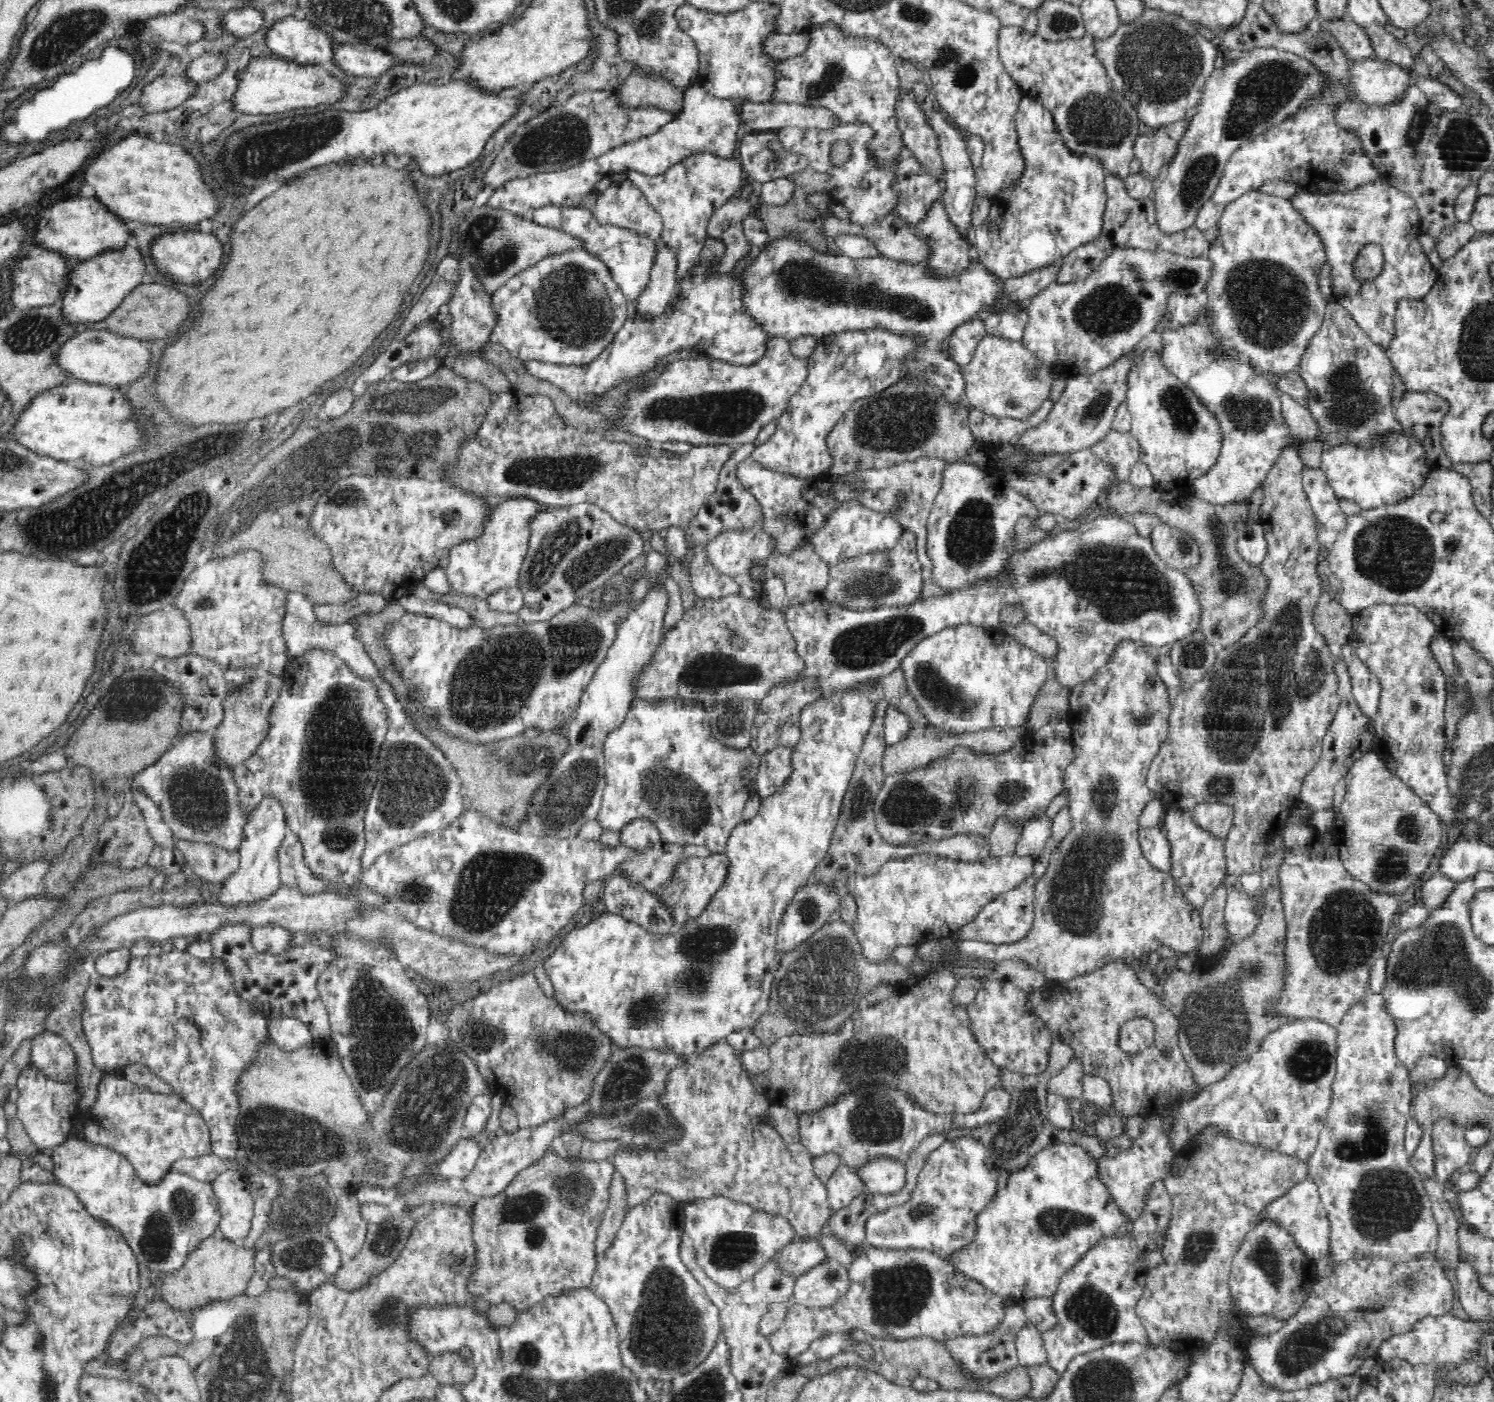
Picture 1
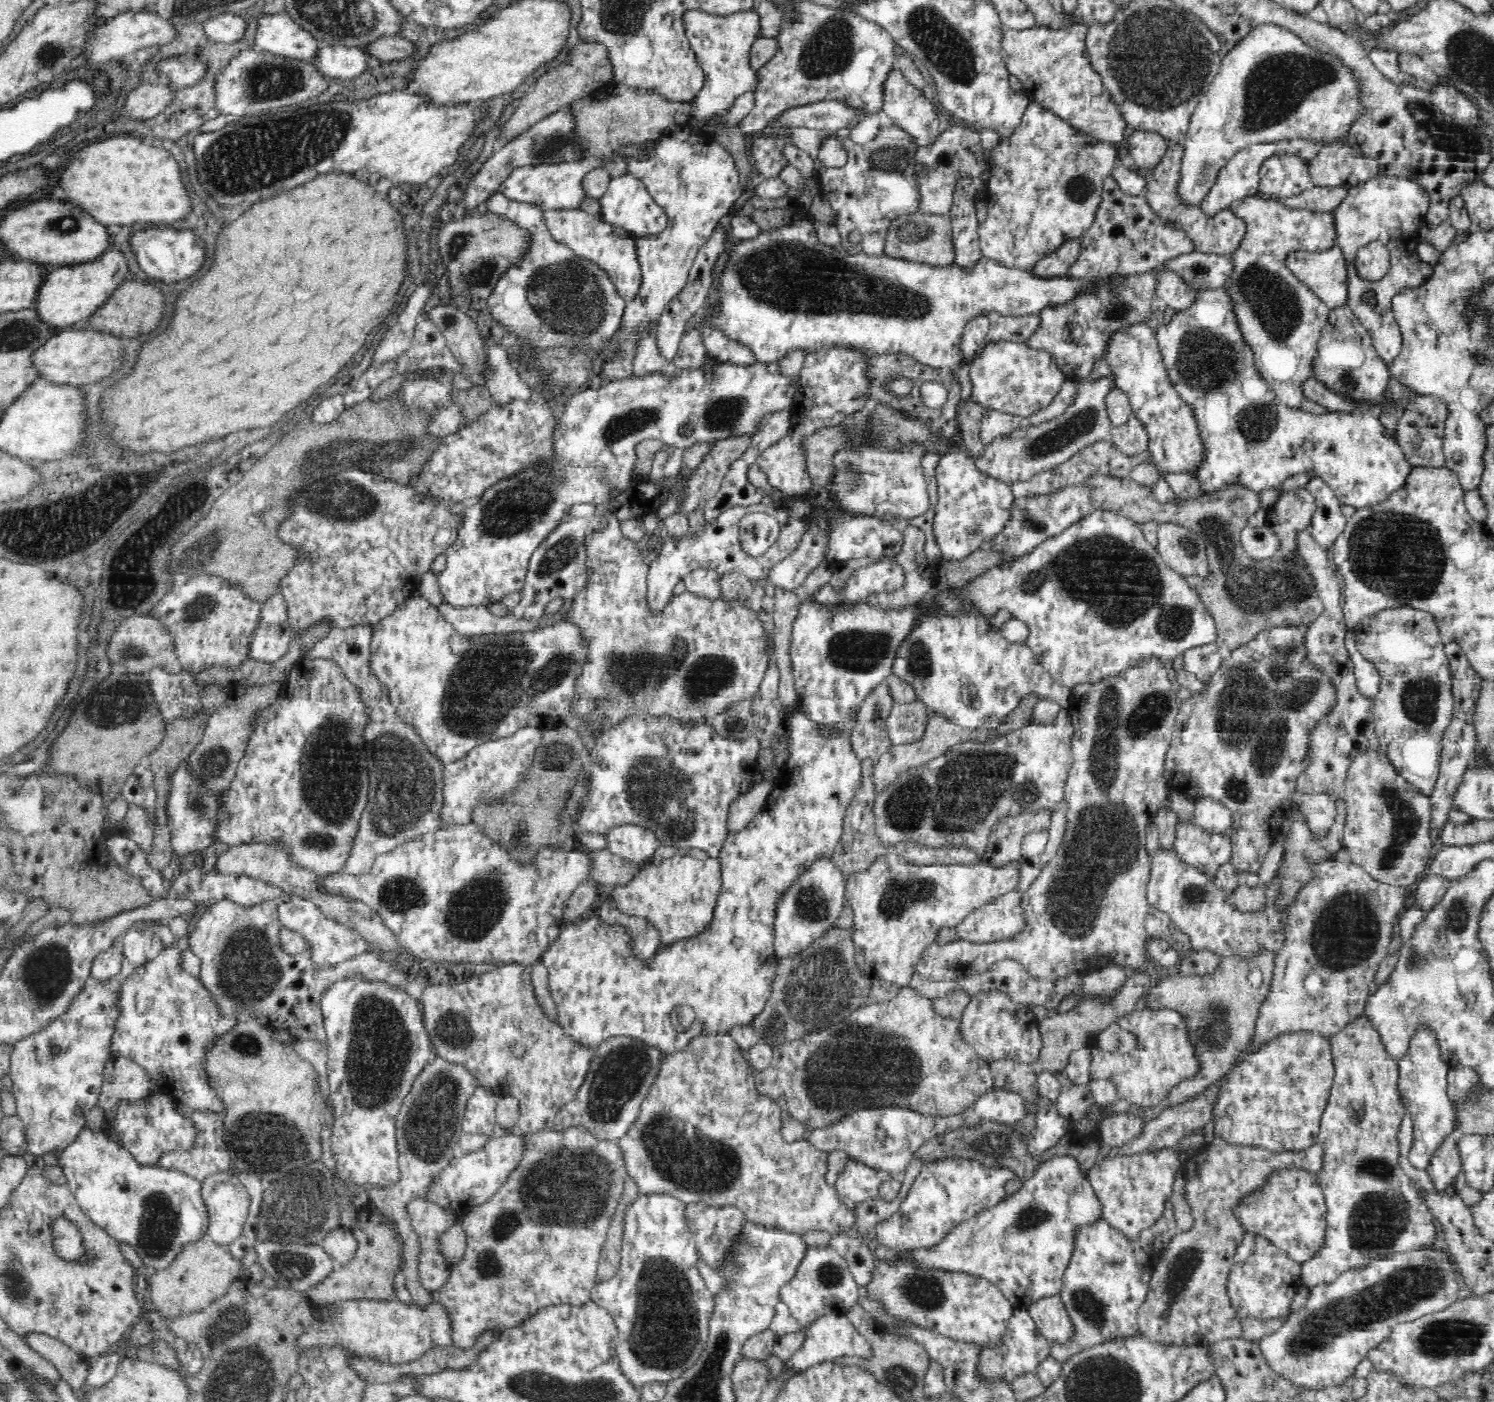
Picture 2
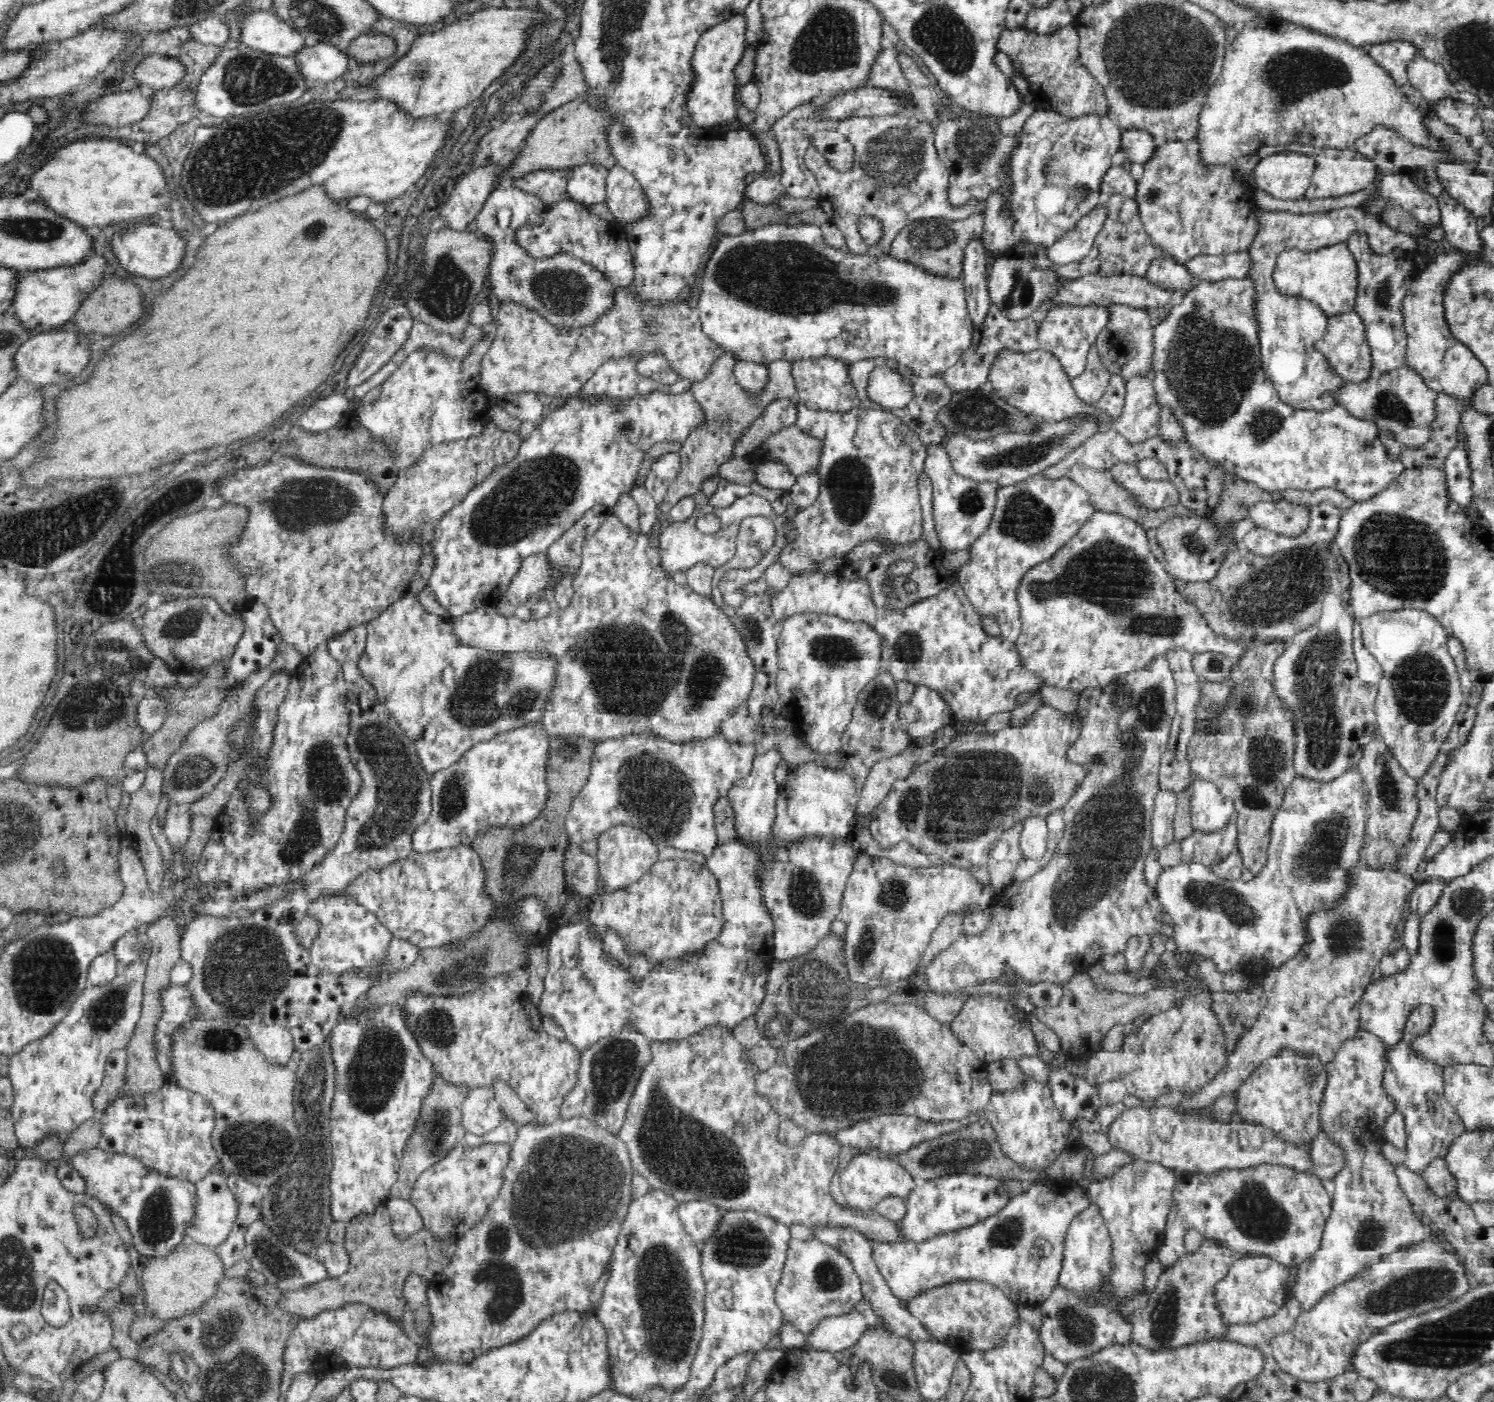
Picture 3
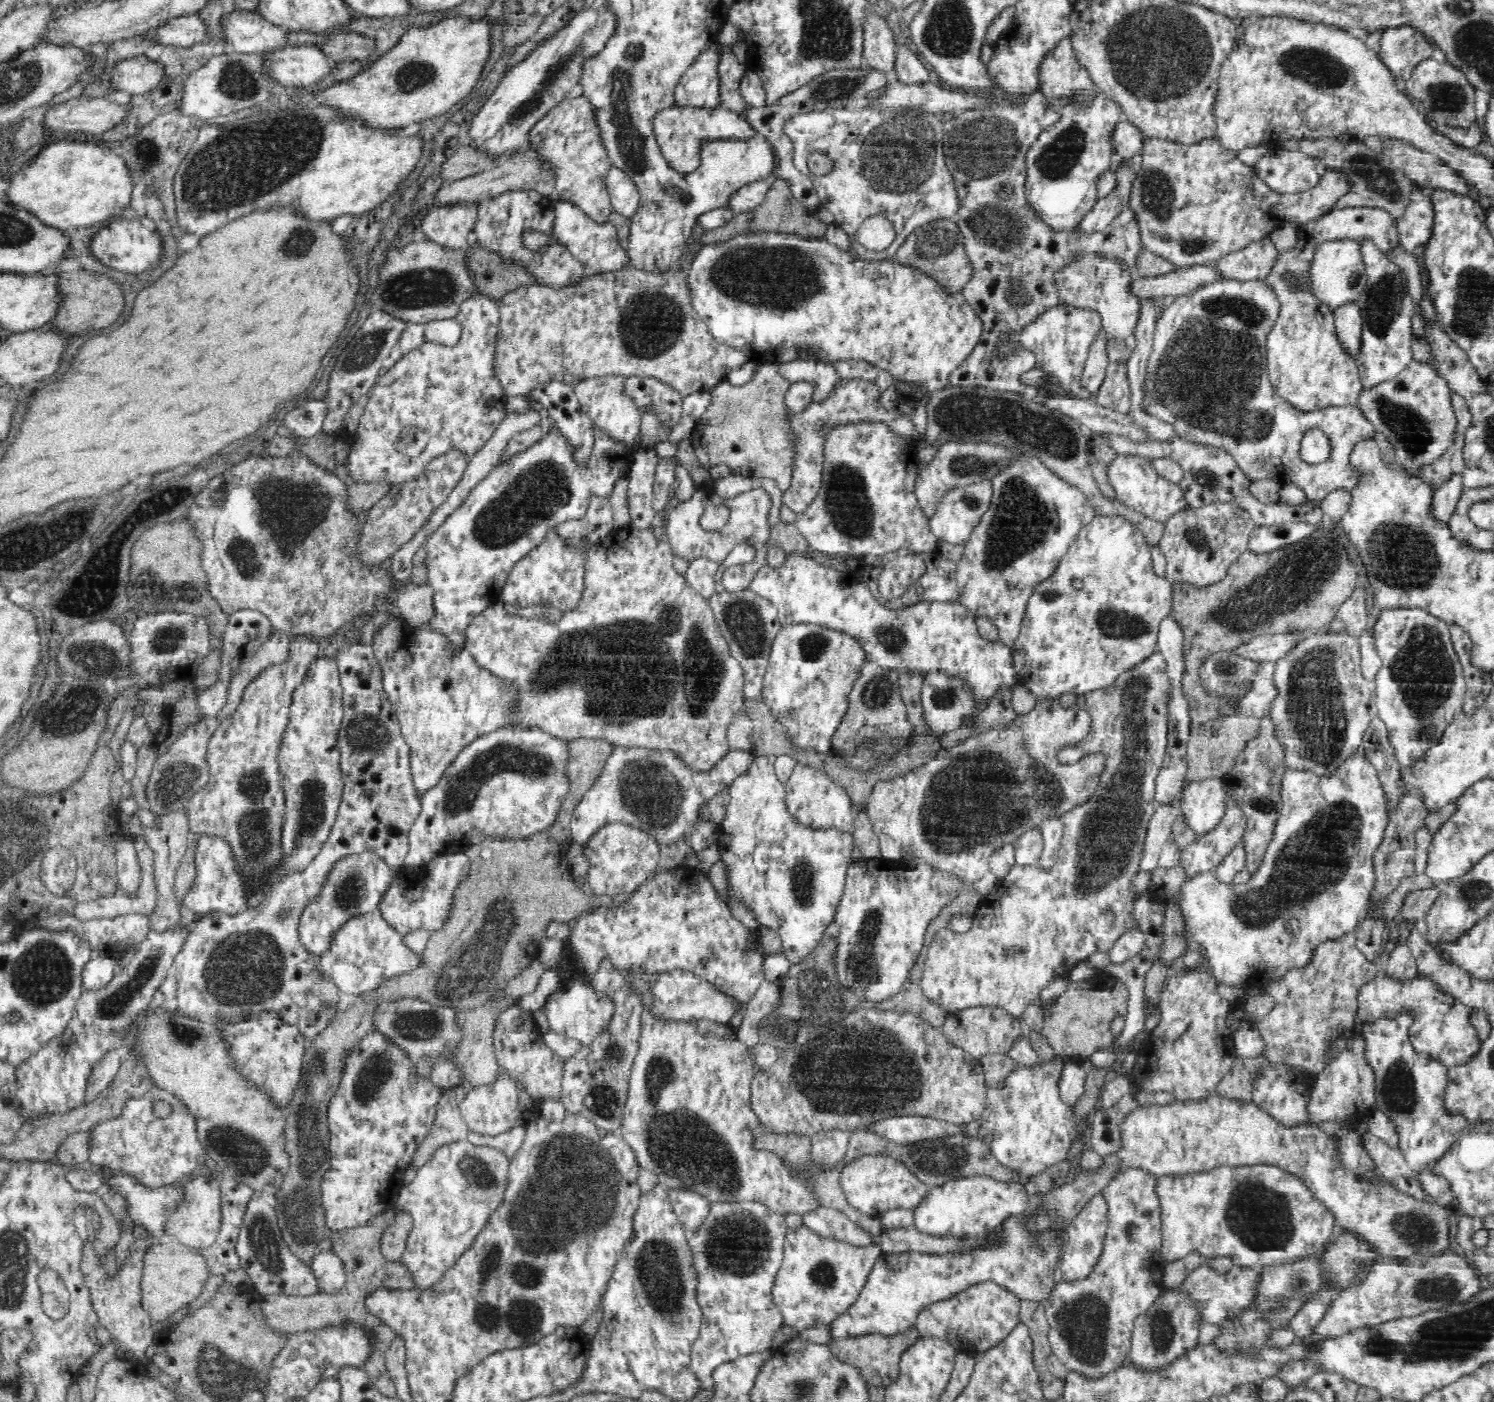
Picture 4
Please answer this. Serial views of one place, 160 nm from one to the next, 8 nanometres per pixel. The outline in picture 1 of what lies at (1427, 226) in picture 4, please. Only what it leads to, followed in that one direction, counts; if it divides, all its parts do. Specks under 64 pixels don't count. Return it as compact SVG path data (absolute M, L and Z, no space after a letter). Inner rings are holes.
M1374 180L1366 182L1354 190L1346 192L1330 192L1328 195L1316 195L1314 192L1300 192L1291 200L1292 205L1302 214L1310 226L1321 234L1325 241L1326 261L1332 265L1332 275L1334 275L1334 292L1332 301L1340 303L1353 320L1362 328L1364 332L1383 351L1390 348L1390 342L1394 338L1396 303L1398 300L1408 297L1408 299L1421 299L1426 296L1437 280L1437 270L1430 262L1430 259L1423 252L1420 245L1421 220L1417 202L1406 192L1392 186L1389 182ZM1368 244L1380 244L1384 250L1384 270L1382 274L1374 280L1368 282L1358 282L1353 275L1353 262L1356 255Z

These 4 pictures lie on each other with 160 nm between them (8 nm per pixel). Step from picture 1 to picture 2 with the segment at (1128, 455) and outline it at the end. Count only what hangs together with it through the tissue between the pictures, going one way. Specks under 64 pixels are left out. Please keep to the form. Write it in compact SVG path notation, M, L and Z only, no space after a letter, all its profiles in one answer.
M1131 411L1129 419L1123 425L1111 429L1110 436L1117 448L1126 452L1126 455L1136 456L1149 448L1150 437L1134 411Z

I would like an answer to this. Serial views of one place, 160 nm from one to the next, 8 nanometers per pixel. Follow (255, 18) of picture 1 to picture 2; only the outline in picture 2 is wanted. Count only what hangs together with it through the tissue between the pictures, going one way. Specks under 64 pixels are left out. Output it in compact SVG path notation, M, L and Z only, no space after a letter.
M222 13L221 15L209 18L202 23L204 36L208 38L210 44L238 42L245 33L247 22L243 15L234 13Z

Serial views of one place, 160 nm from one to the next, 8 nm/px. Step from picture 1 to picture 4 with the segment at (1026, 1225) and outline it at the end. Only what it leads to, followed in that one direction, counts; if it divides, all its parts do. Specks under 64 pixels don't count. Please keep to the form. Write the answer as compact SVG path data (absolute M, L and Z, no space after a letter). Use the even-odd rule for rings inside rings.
M1023 1215L1006 1218L1004 1224L997 1229L996 1235L1002 1237L998 1248L978 1248L976 1252L946 1256L914 1251L898 1254L882 1252L858 1298L831 1323L831 1338L875 1333L888 1336L911 1331L924 1308L940 1300L950 1300L971 1285L984 1281L992 1281L1010 1289L1020 1300L1042 1301L1048 1298L1059 1278L1058 1244L1064 1244L1065 1240L1062 1236L1057 1236L1057 1232L1044 1232L1046 1238L1027 1236L1027 1231L1021 1226L1022 1217ZM1054 1233L1056 1236L1053 1236ZM1044 1245L1046 1248L1043 1248ZM1036 1250L1039 1250L1039 1254Z

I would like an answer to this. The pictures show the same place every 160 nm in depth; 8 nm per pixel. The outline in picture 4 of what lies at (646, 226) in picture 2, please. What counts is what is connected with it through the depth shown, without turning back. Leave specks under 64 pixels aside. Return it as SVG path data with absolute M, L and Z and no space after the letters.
M613 167L607 177L607 188L610 193L613 211L619 217L631 218L638 210L640 196L636 184L622 170Z

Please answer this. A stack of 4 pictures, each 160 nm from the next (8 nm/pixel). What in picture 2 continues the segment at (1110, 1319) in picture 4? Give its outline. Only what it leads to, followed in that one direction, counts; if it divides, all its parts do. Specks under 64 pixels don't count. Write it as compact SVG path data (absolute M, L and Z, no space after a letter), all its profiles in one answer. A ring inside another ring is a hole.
M1164 1148L1134 1157L1101 1158L1085 1177L1102 1205L1101 1217L1128 1240L1139 1241L1142 1230L1164 1218L1181 1166L1175 1148ZM1060 1295L1049 1296L1030 1304L1027 1309L1040 1334L1050 1344L1068 1346L1076 1334L1076 1325L1070 1319Z

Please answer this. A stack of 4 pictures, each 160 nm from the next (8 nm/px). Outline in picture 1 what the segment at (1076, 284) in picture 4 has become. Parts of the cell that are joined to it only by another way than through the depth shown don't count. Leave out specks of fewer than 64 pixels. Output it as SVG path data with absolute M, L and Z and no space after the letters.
M1136 347L1123 354L1133 362L1127 372L1127 391L1124 402L1131 414L1131 431L1138 438L1141 446L1140 460L1150 467L1154 475L1154 488L1158 492L1174 492L1184 485L1192 485L1193 480L1215 464L1220 454L1221 435L1214 417L1199 403L1190 387L1168 370L1161 360L1161 353L1152 347L1145 347L1141 351Z

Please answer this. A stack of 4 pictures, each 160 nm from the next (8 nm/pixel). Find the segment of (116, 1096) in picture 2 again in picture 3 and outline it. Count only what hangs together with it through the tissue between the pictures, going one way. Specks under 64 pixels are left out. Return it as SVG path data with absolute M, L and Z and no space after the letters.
M116 1049L110 1052L106 1059L104 1076L100 1088L92 1095L91 1103L96 1112L104 1110L107 1102L117 1095L117 1090L122 1086L126 1070L126 1051Z

